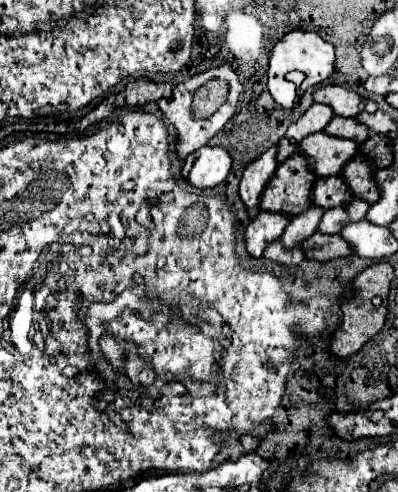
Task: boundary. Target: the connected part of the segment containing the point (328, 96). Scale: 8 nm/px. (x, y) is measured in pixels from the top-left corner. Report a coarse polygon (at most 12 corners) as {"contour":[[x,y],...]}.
{"contour":[[339,85],[315,89],[313,101],[339,117],[357,117],[361,97]]}

